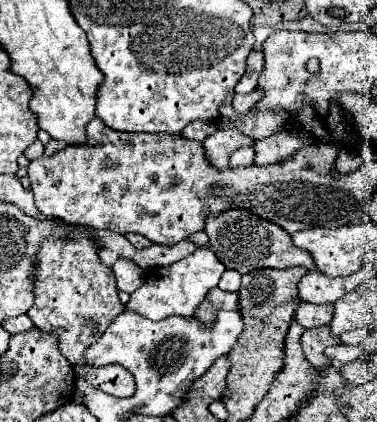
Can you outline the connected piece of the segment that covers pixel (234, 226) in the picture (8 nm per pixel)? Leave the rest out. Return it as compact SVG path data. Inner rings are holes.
M228 210L218 216L208 216L204 232L210 238L210 250L220 261L228 262L230 268L238 270L240 274L246 274L248 270L256 268L290 268L290 266L304 266L308 270L316 268L312 256L296 248L286 230L244 210ZM226 248L230 252L222 252Z

